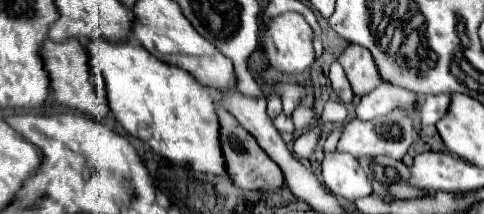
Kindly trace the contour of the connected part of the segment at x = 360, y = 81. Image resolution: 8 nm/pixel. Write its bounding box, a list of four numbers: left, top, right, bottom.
[337,46,381,92]

